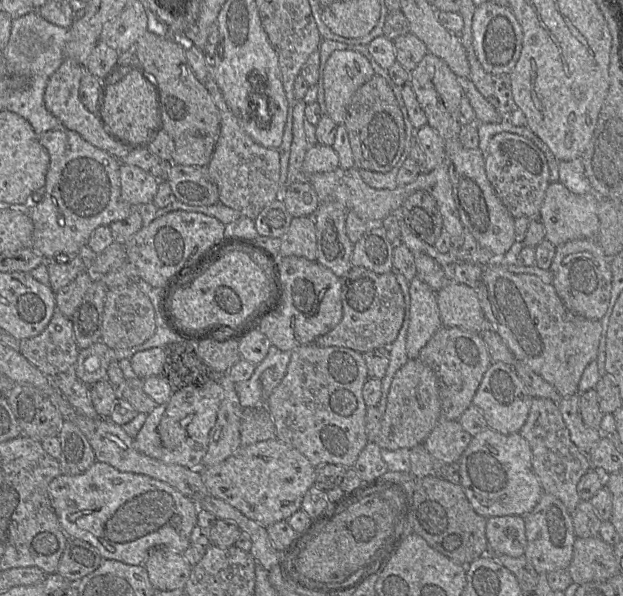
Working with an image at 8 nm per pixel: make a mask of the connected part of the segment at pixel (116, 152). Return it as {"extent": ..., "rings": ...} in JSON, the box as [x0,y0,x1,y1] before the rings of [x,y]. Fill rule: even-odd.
{"extent":[44,59,133,162],"rings":[[[64,59],[47,83],[44,91],[45,107],[66,129],[76,132],[94,147],[112,153],[120,162],[122,158],[127,156],[133,146],[112,136],[103,124],[99,113],[91,113],[85,108],[79,99],[81,76],[82,66],[71,59]]]}

